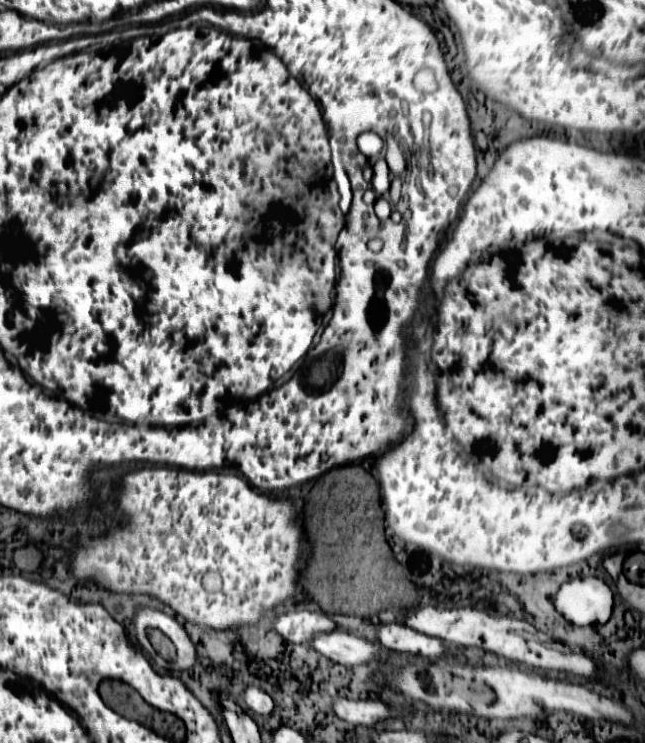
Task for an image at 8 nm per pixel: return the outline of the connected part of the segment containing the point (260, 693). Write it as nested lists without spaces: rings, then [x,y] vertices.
[[[247,686],[243,694],[247,706],[257,714],[271,714],[273,712],[273,698],[259,686]]]

